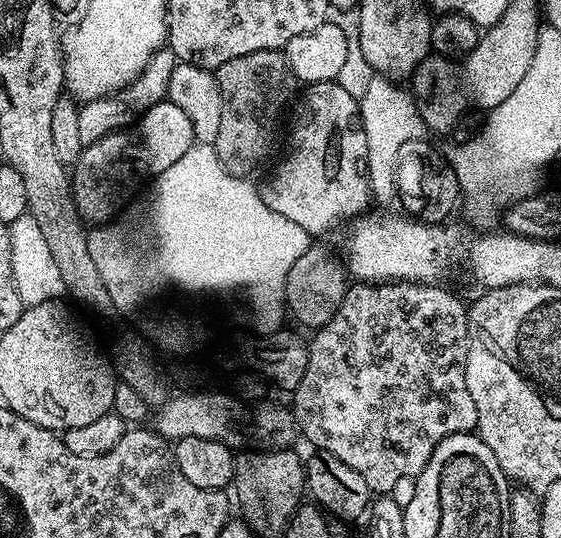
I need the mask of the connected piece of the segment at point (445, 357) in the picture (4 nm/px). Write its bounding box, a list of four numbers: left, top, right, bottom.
[291,280,477,494]

